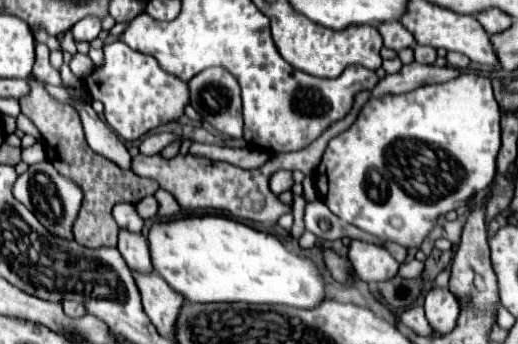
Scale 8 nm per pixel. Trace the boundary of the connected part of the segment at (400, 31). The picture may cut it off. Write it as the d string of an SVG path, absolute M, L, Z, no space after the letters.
M383 23L383 25L379 25L379 33L385 41L385 47L393 49L397 53L401 49L407 49L407 47L415 45L413 35L401 23Z

